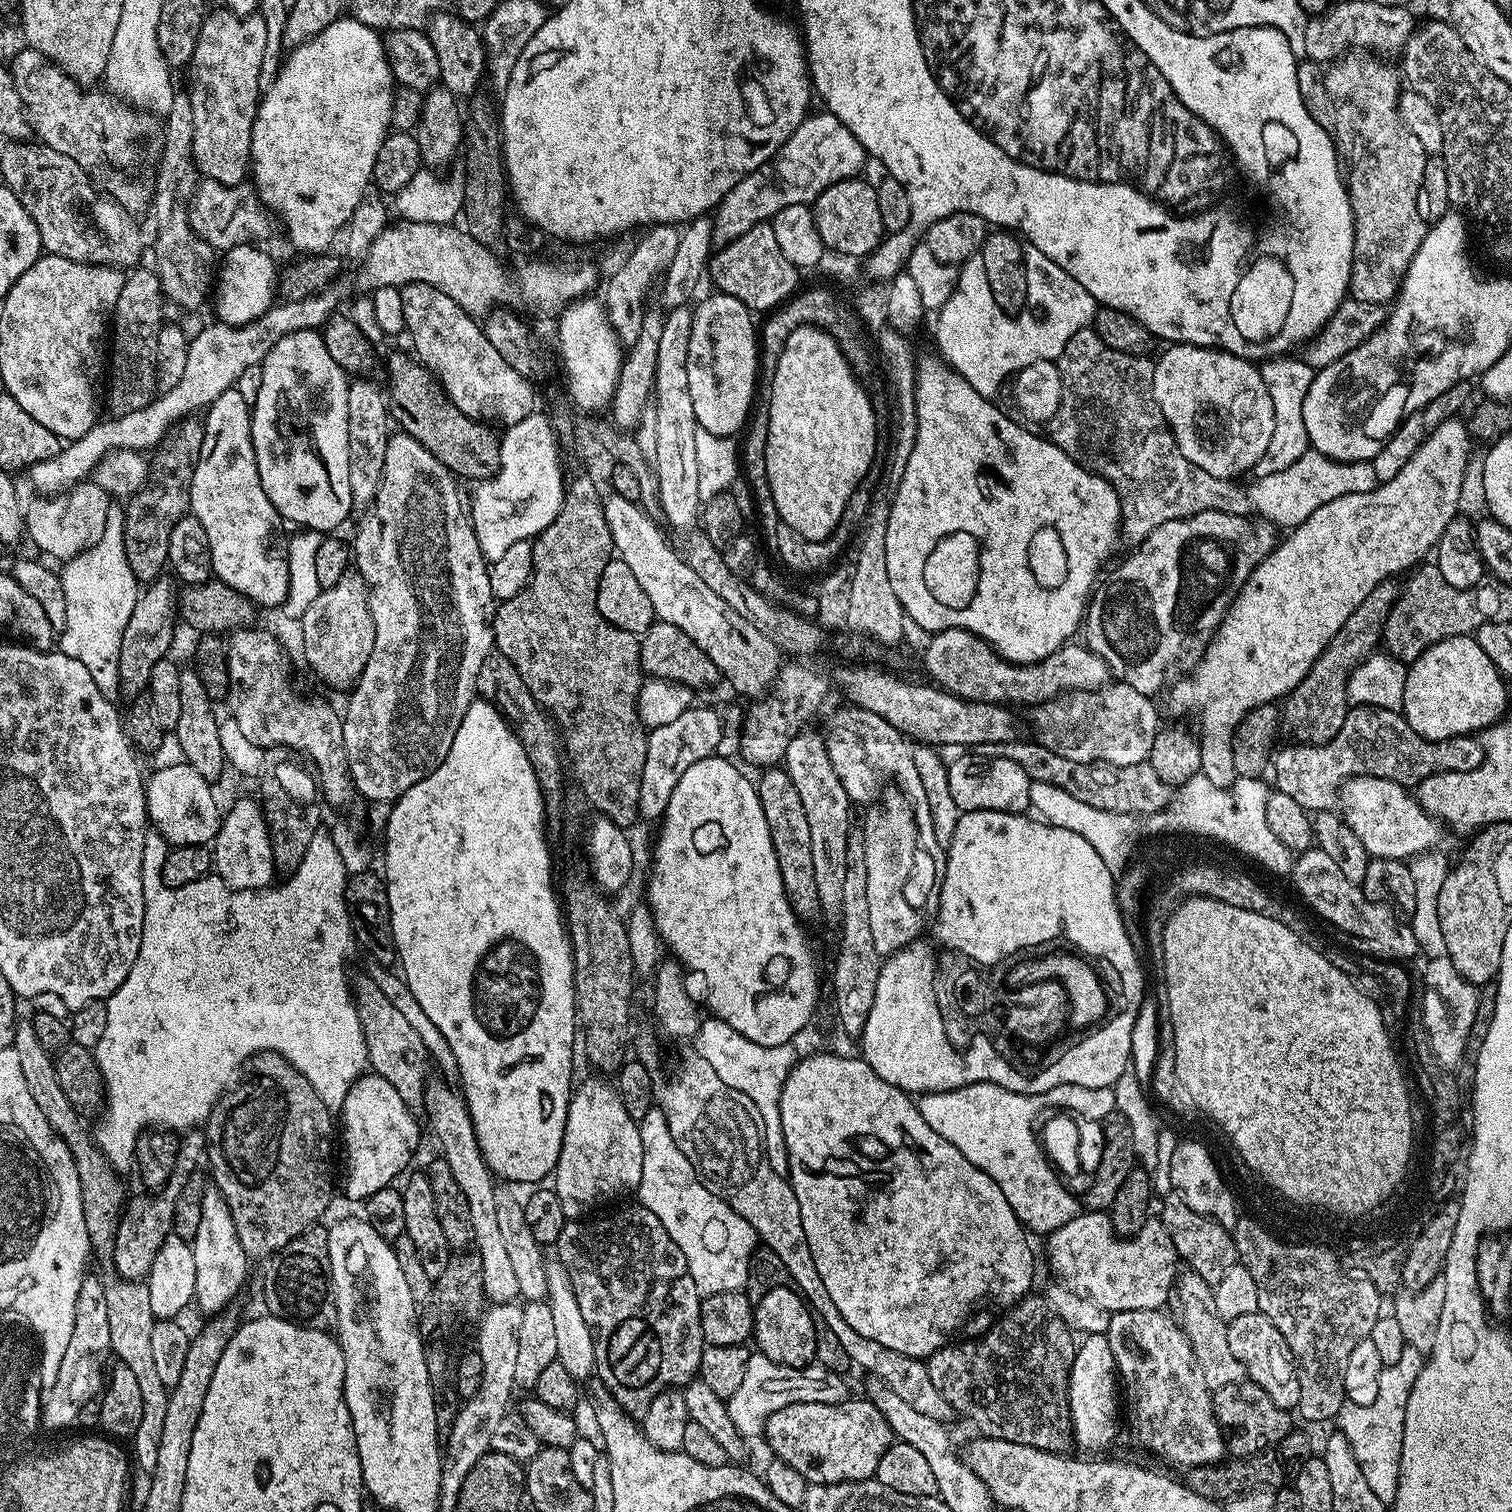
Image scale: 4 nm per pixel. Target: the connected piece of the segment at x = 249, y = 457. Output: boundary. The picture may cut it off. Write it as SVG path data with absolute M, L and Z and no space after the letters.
M235 387L220 393L212 404L207 405L208 418L204 423L202 450L194 470L190 486L191 515L202 522L206 530L206 542L212 559L212 571L215 579L230 586L245 601L253 600L264 608L279 609L288 596L288 549L286 547L285 525L280 512L266 498L262 482L258 478L258 466L254 458L252 445L252 414L246 398L236 392Z

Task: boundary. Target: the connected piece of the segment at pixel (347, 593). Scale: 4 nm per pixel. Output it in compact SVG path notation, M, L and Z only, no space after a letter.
M348 570L336 585L321 590L314 602L311 602L306 614L298 621L300 636L304 639L304 656L310 667L316 669L316 676L324 684L332 688L351 689L360 679L362 670L370 658L370 650L374 650L374 622L368 609L368 595L363 576Z

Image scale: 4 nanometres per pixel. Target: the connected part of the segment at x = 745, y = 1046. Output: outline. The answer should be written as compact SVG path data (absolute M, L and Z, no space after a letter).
M706 1018L699 1021L699 1028L694 1035L694 1050L698 1055L704 1052L702 1058L714 1066L714 1074L726 1082L740 1096L748 1100L757 1108L760 1104L760 1096L766 1092L768 1082L772 1084L772 1066L780 1066L780 1081L786 1084L792 1069L798 1063L798 1055L792 1049L791 1043L770 1046L758 1046L758 1042L750 1042L738 1030L731 1028L729 1024L715 1018Z

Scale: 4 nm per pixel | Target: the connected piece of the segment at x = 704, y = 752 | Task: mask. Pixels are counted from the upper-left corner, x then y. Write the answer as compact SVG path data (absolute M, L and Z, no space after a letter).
M693 706L686 709L674 722L667 726L658 726L647 733L648 745L646 758L640 775L640 797L636 803L641 821L659 821L663 817L667 804L670 802L668 792L674 794L674 786L678 786L678 778L694 766L694 762L702 762L713 755L720 744L720 716L712 708Z

